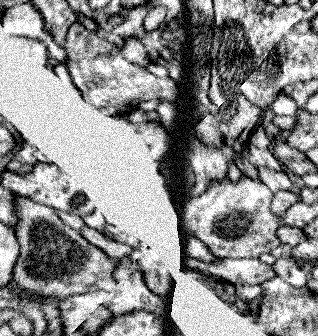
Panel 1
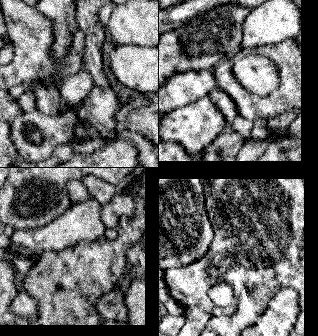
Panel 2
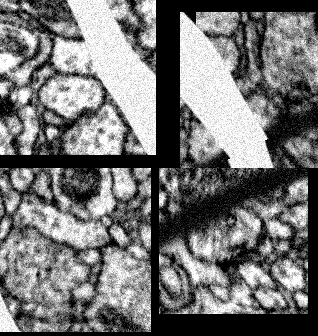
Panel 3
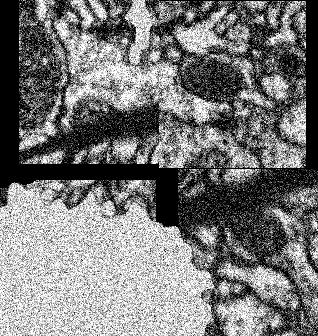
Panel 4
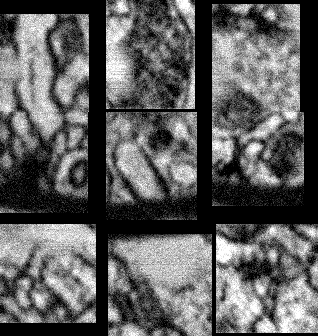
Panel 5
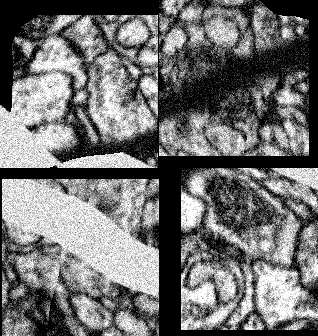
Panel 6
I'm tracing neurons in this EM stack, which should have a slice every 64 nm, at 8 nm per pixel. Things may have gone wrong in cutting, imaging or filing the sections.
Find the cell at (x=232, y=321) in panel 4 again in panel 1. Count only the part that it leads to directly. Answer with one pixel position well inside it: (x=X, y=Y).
(x=141, y=334)

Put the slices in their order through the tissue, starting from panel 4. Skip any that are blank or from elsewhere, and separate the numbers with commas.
4, 5, 2, 3, 1, 6

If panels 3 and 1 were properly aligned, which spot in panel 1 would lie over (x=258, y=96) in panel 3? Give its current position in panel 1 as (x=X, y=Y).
(x=33, y=160)

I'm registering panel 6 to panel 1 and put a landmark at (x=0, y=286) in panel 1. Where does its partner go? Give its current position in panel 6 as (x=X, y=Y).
(x=198, y=238)

